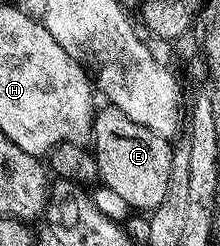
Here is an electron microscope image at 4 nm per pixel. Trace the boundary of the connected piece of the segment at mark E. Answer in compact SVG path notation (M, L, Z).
M106 108L96 112L89 138L99 172L98 180L109 187L109 191L121 195L132 210L156 209L161 199L165 199L165 191L169 191L172 146L167 146L170 145L168 138L149 131L149 127L141 127L141 123L133 123L133 119L120 109Z

